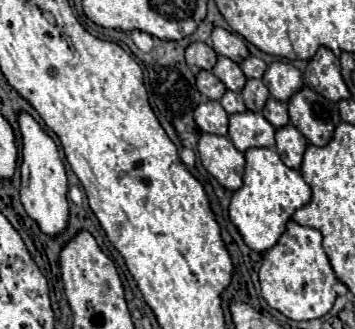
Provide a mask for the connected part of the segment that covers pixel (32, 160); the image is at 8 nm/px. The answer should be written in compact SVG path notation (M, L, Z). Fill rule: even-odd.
M18 112L18 126L22 132L22 164L20 164L20 198L24 204L24 210L30 218L38 222L44 234L58 234L68 224L68 182L66 182L66 170L60 160L58 148L54 140L42 130L42 126L26 112Z

